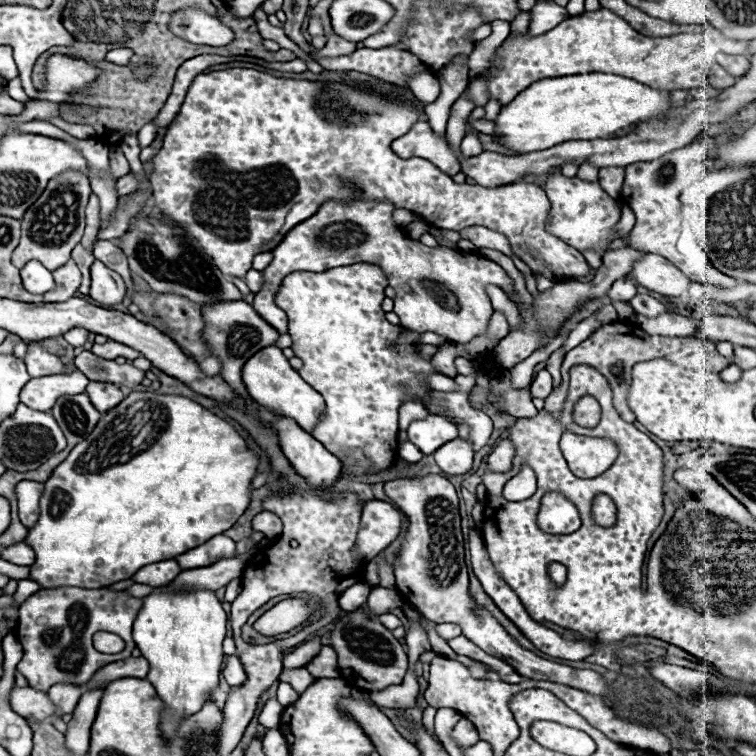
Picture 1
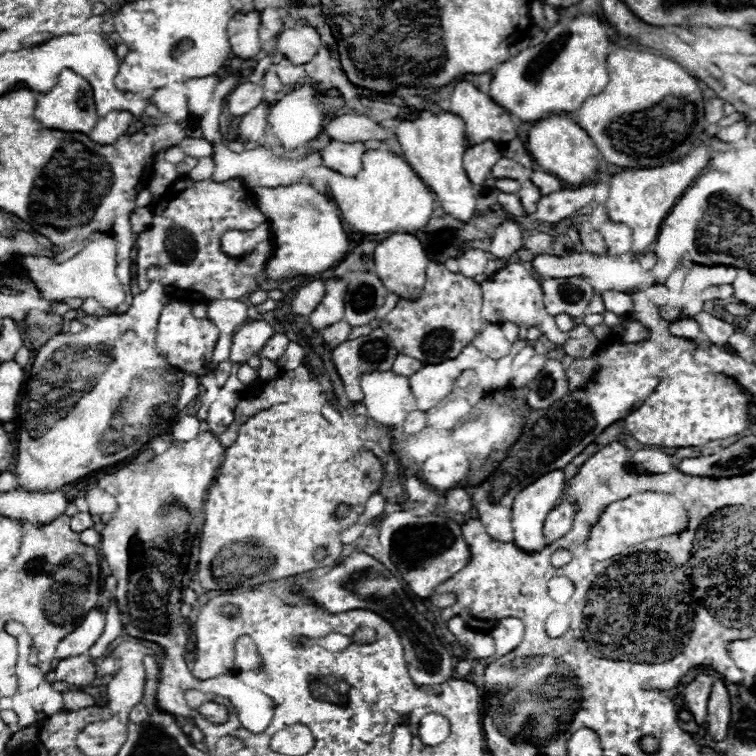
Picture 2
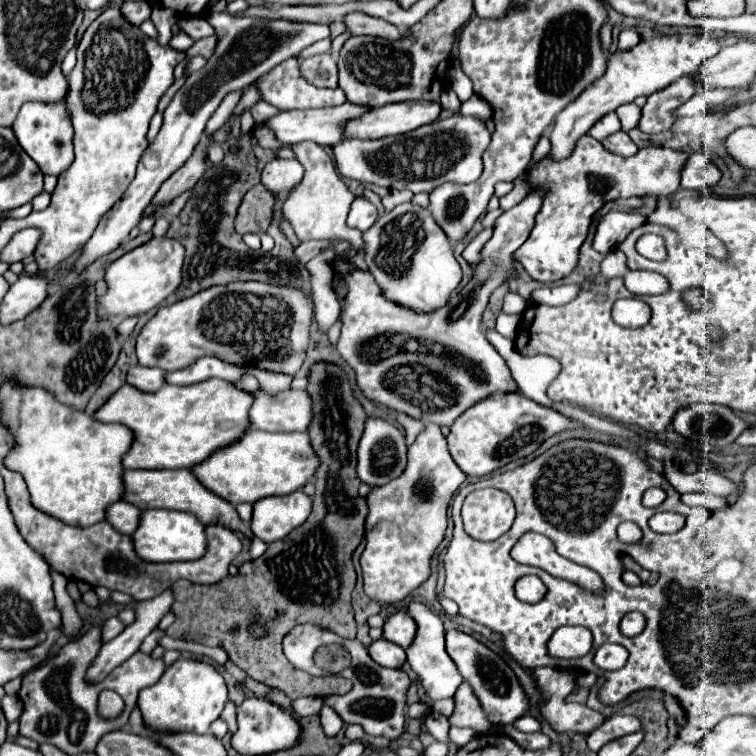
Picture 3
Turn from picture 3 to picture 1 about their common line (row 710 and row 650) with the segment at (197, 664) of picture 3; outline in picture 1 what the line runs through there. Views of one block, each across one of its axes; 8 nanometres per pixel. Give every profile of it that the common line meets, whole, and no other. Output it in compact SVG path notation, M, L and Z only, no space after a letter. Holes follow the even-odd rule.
M164 584L164 586L158 586L152 594L144 596L142 598L142 608L140 612L136 614L136 620L134 620L134 640L142 652L142 656L150 662L150 672L148 672L148 680L152 682L152 686L156 688L158 696L164 700L166 704L166 710L164 710L164 718L162 718L162 732L164 736L172 736L176 732L176 726L180 722L182 716L190 716L190 714L196 714L200 708L202 708L202 702L208 694L212 694L212 690L218 686L218 674L222 670L222 660L224 660L224 654L222 654L222 640L226 636L226 612L222 610L222 602L216 598L216 594L212 590L170 590L170 584Z

